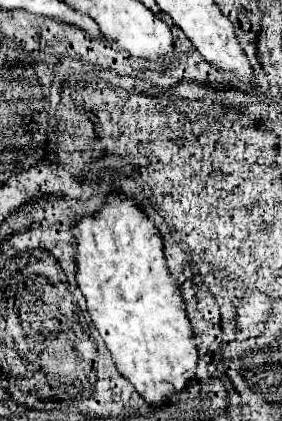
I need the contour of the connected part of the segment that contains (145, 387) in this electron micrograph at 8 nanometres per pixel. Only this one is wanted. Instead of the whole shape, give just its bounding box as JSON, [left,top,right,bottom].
[73,195,199,405]

